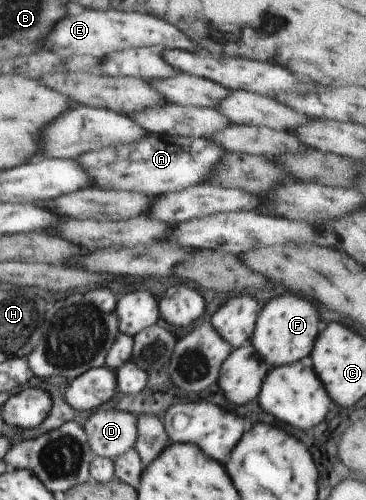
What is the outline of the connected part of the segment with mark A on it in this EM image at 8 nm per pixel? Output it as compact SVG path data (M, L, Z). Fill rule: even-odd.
M148 136L138 142L108 146L100 150L86 151L74 158L74 162L84 169L94 184L102 190L128 190L144 194L162 194L168 190L180 190L204 182L212 168L216 168L218 158L227 151L218 148L211 140L204 138L182 138L182 136Z

